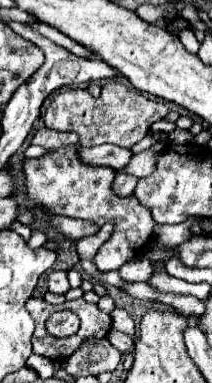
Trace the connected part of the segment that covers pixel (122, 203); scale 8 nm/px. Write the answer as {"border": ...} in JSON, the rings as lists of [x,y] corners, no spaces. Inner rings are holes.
{"border":[[[76,146],[58,148],[52,152],[46,152],[46,156],[42,158],[24,160],[22,168],[26,176],[26,192],[32,202],[42,204],[54,214],[80,218],[96,226],[102,226],[106,222],[114,224],[112,236],[100,246],[94,258],[94,264],[98,266],[98,270],[118,270],[124,263],[143,253],[148,241],[152,240],[156,222],[150,216],[150,210],[144,208],[136,196],[126,196],[126,198],[114,196],[114,190],[112,190],[114,176],[116,176],[114,168],[92,166],[82,162]]]}

